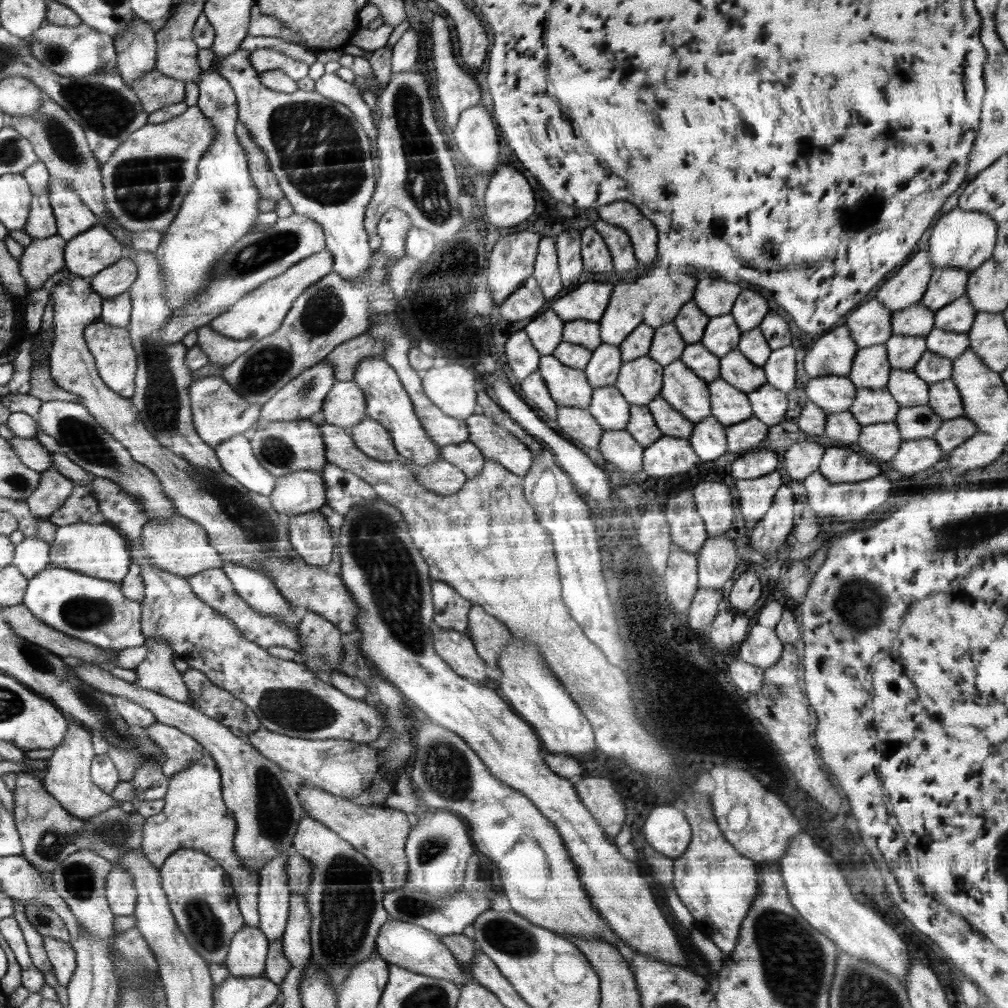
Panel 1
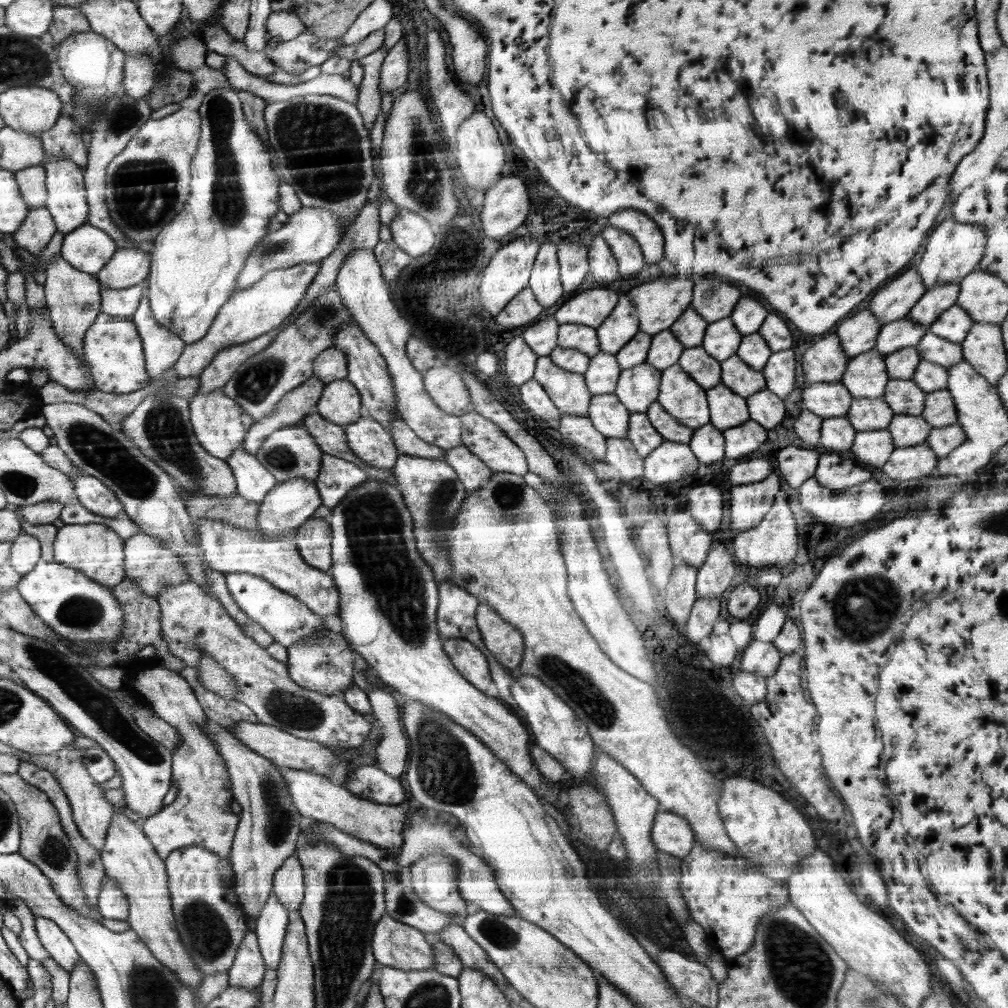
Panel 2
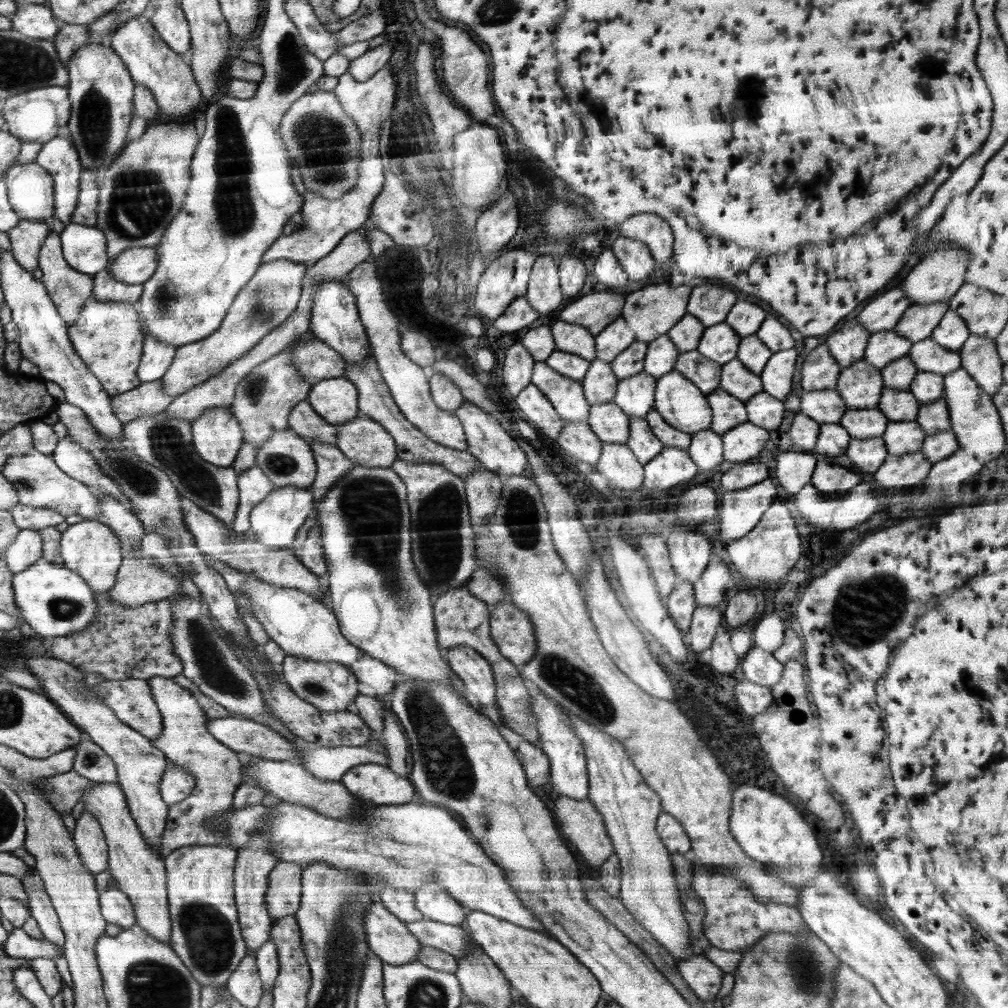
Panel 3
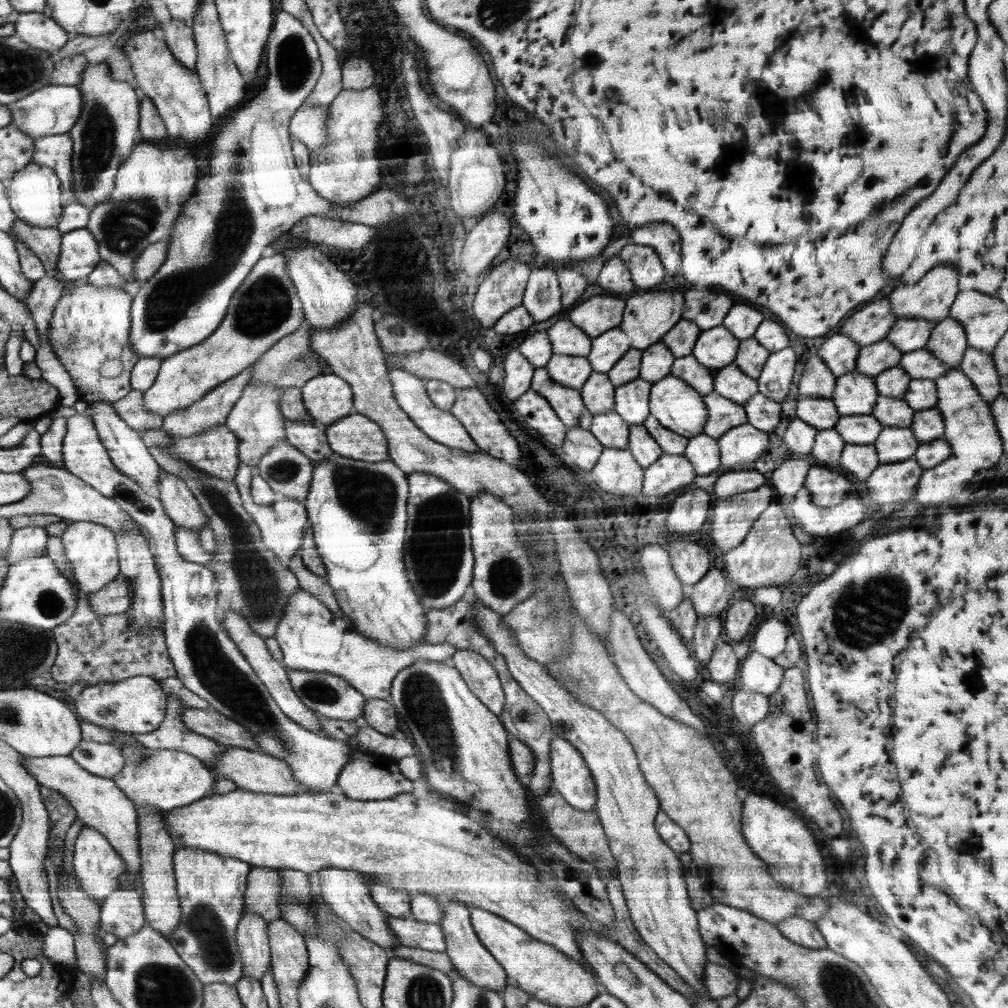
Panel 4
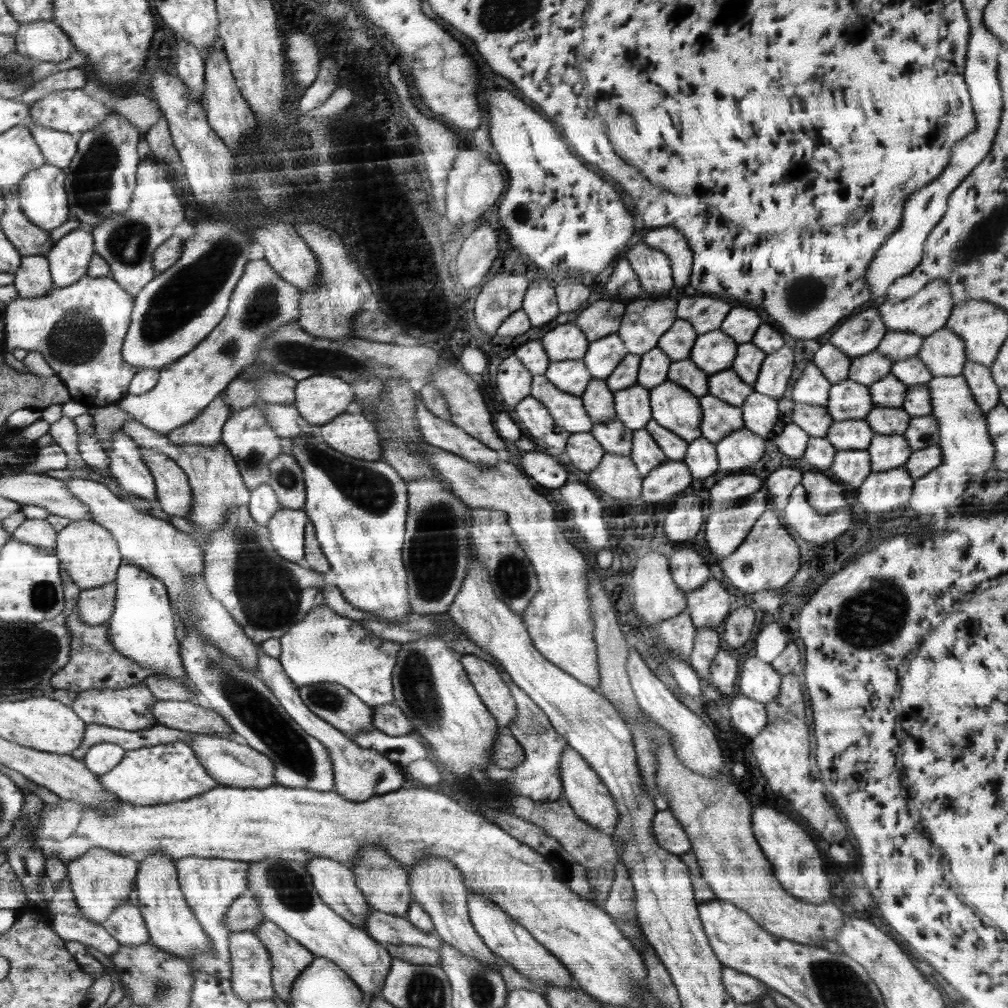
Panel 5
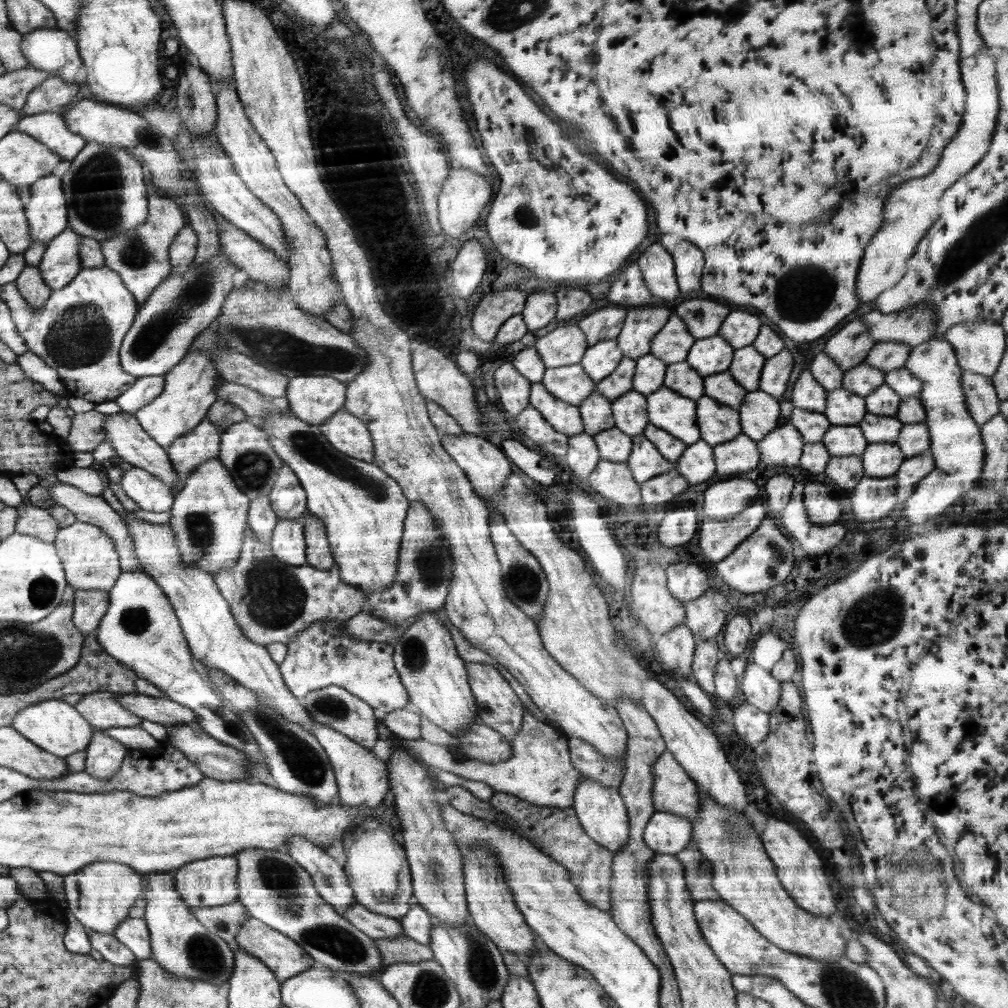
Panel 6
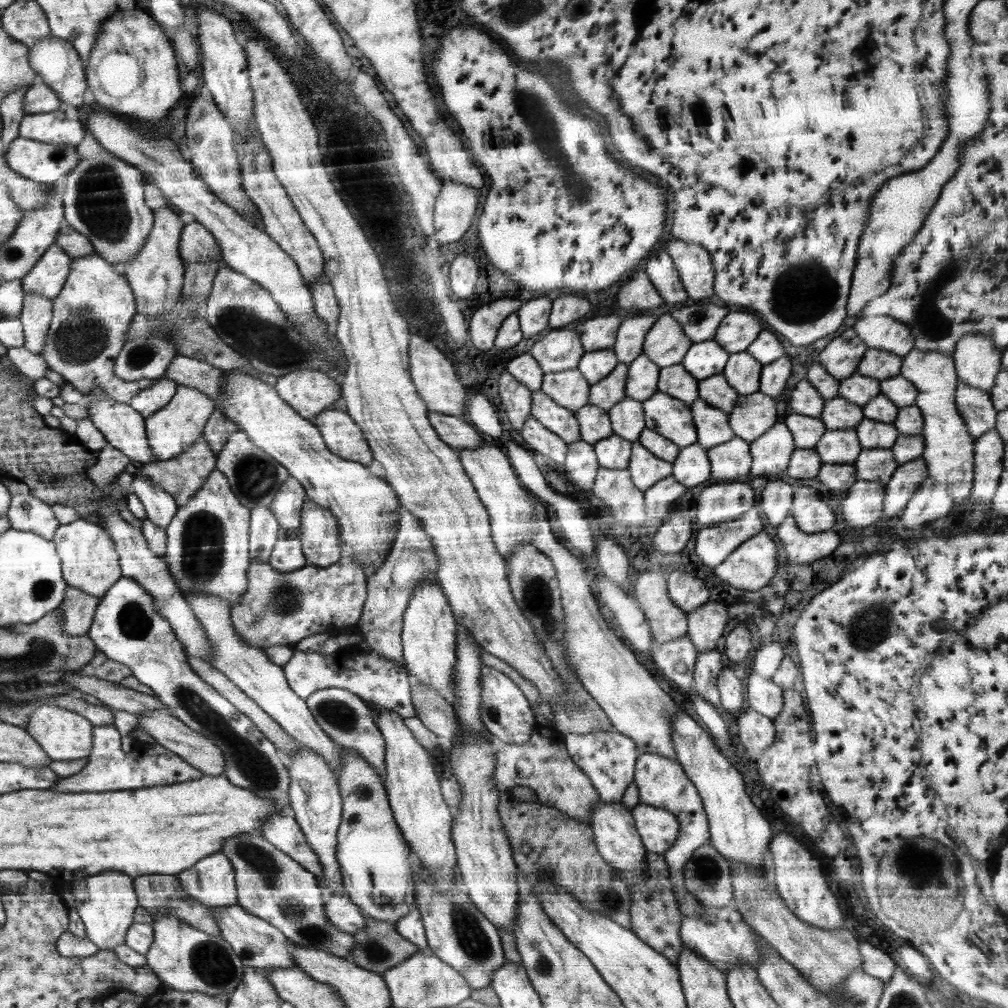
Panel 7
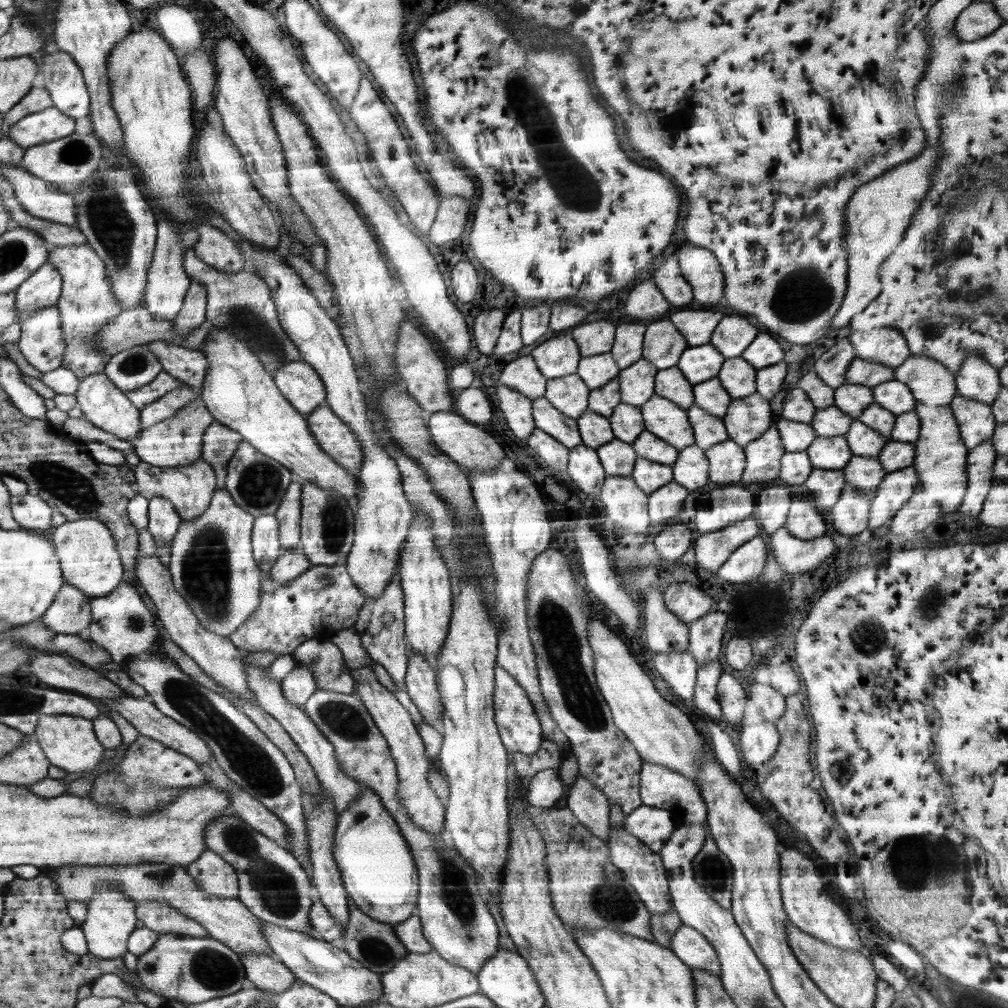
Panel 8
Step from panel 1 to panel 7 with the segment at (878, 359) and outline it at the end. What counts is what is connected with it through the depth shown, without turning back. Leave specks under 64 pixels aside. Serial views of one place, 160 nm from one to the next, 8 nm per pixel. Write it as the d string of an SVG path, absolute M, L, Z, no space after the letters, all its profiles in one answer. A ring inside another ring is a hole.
M836 397L824 403L823 411L818 416L827 430L854 429L863 419L861 406Z

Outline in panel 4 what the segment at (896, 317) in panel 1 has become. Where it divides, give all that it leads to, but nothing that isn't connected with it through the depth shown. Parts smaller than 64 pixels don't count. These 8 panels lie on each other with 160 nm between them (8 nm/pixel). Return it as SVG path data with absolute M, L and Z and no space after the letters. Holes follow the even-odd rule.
M888 339L863 346L856 359L856 370L860 374L874 378L893 366L899 364L903 352Z

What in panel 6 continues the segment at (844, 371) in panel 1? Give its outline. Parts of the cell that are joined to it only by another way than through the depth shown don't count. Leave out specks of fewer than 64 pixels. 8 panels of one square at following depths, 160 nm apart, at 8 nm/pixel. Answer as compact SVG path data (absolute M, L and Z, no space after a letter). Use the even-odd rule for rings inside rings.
M811 370L802 372L796 379L792 390L792 404L796 409L804 409L823 413L827 391L813 377Z

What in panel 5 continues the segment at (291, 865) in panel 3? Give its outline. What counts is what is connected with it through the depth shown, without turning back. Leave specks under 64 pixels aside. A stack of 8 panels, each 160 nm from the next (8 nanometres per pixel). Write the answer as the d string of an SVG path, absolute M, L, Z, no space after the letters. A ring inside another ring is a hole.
M247 890L231 904L223 918L223 924L227 926L228 930L235 933L252 931L266 920L258 901L254 898L254 892Z

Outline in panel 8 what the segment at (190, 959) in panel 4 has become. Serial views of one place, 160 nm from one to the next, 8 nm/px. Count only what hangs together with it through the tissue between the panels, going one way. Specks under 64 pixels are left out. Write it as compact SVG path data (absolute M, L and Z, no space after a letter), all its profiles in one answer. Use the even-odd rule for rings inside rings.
M206 849L198 858L186 866L188 873L192 879L196 880L198 886L208 892L210 895L223 898L238 898L239 897L239 876L235 867L225 860L216 851Z

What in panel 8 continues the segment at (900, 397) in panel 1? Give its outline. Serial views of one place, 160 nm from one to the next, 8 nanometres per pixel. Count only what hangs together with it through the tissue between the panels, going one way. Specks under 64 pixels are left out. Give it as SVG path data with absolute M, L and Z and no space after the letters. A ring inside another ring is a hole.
M857 418L852 421L845 437L851 454L857 457L876 457L887 443L880 433Z

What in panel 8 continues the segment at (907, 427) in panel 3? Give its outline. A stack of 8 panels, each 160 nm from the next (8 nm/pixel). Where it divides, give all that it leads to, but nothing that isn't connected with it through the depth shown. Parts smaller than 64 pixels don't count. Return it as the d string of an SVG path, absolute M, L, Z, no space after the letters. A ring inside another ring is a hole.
M851 455L843 471L847 484L852 485L868 498L874 496L878 485L887 475L877 456L857 457Z

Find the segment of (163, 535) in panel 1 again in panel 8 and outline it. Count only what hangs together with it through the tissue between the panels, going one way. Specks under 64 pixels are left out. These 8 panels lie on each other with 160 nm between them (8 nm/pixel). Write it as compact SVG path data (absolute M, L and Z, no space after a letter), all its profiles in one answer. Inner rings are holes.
M65 584L39 620L57 633L78 635L92 624L89 597L79 587Z

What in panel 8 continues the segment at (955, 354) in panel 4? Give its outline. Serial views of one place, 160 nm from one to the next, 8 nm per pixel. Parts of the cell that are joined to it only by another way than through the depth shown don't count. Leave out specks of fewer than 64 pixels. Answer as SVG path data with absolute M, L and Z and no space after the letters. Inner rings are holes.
M910 355L894 369L894 380L903 382L916 399L916 406L943 406L957 396L955 376L937 360L927 356Z

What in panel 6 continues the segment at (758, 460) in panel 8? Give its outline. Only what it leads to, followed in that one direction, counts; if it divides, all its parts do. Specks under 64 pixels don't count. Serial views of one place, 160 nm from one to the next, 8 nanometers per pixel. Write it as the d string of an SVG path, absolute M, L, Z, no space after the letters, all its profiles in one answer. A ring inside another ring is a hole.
M785 421L762 440L757 441L757 445L760 464L794 467L799 464L805 442L800 431L790 421Z

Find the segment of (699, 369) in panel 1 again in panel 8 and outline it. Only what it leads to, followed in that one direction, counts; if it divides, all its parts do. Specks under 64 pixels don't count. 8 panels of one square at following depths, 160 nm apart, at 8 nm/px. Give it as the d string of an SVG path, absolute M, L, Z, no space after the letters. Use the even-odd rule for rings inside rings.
M677 366L656 373L655 393L684 410L694 405L693 384L686 380L684 373Z

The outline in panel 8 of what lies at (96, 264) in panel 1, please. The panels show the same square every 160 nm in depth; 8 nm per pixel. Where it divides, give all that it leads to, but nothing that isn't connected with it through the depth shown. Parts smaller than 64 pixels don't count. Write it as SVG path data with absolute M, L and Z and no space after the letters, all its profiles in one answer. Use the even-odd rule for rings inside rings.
M50 262L36 270L32 277L16 290L15 309L18 312L18 324L24 324L28 317L34 316L42 309L56 307L62 297L62 287L63 276Z

